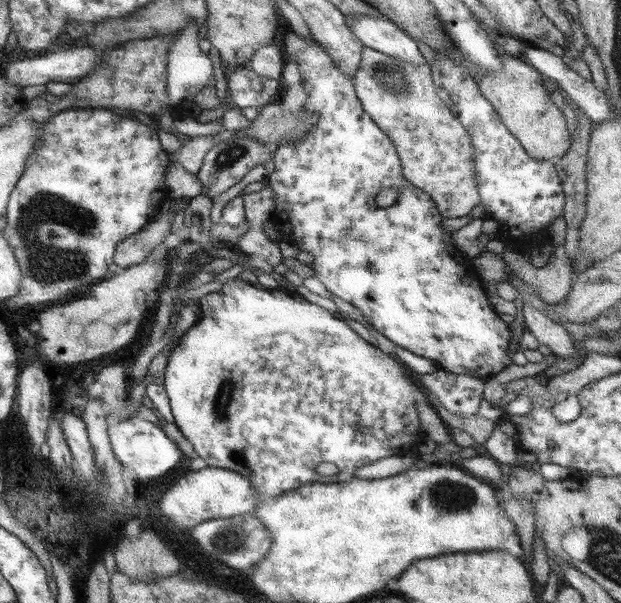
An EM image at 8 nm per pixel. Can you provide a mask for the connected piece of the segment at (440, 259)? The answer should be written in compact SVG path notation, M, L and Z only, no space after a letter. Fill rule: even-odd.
M291 30L283 37L283 45L285 45L285 63L289 61L297 62L301 80L305 84L313 85L311 91L309 91L307 103L303 105L302 109L317 114L318 120L307 131L307 135L301 141L295 141L295 143L289 143L289 145L280 145L274 151L272 160L275 163L275 170L265 177L268 185L270 185L273 193L275 193L275 200L277 200L277 207L275 207L273 215L276 222L272 226L280 232L280 235L284 239L287 239L293 245L297 245L300 250L307 251L309 255L313 255L313 263L310 264L310 267L315 271L315 277L331 291L332 295L337 295L343 301L347 301L347 303L357 307L368 323L379 333L387 337L387 339L393 341L395 345L399 345L399 347L419 357L436 361L441 368L457 375L470 375L483 380L486 377L490 377L490 375L503 371L503 369L513 363L512 358L508 354L512 346L509 324L501 320L500 314L491 309L486 294L485 283L474 272L473 264L470 260L455 247L455 244L452 242L452 233L445 229L444 218L439 214L437 206L433 204L429 195L413 187L404 178L403 164L400 162L396 145L389 140L383 129L364 111L351 79L341 69L337 69L337 65L333 63L333 59L331 59L328 51L319 42L316 42L313 37L312 40L303 38ZM385 188L393 189L394 194L397 195L397 202L392 207L383 209L377 205L375 197Z

